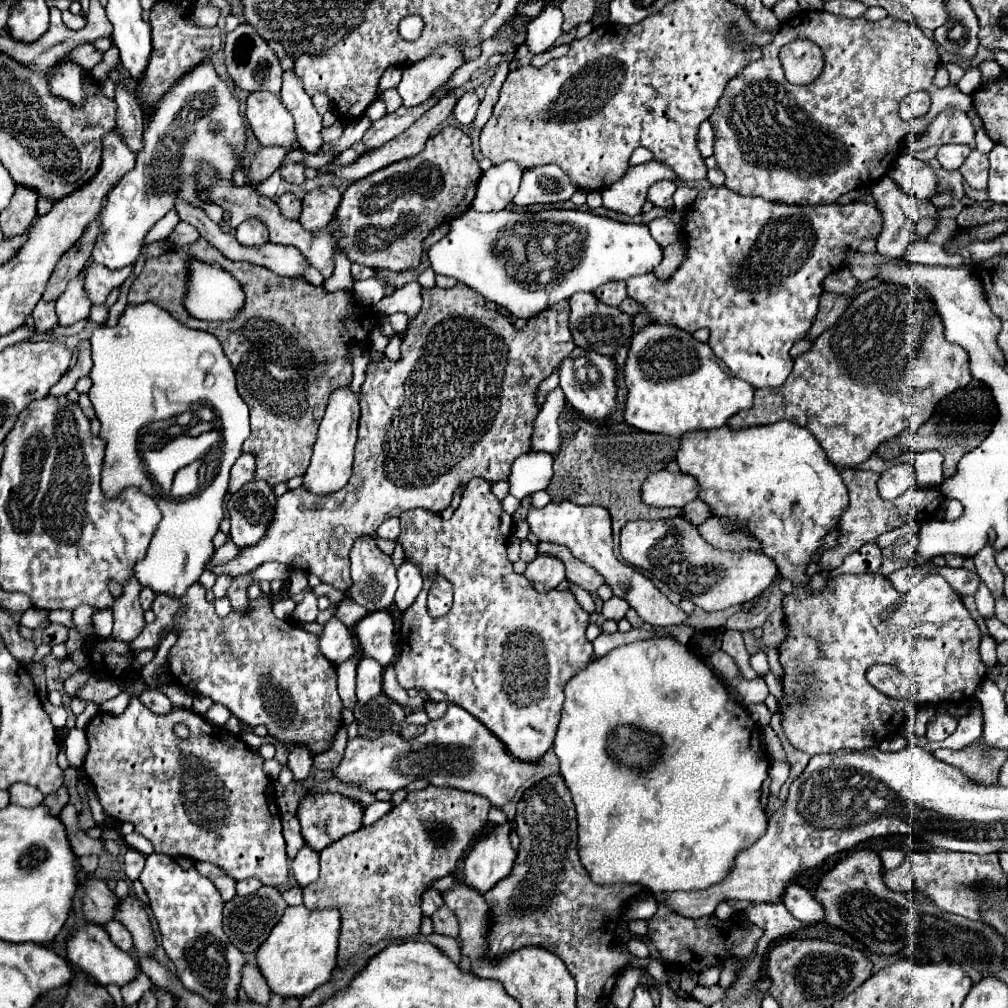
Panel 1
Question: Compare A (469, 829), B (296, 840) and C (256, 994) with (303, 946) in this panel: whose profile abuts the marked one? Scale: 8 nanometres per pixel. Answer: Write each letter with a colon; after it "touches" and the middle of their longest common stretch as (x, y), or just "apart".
A: touches (339, 924)
B: apart
C: touches (263, 976)

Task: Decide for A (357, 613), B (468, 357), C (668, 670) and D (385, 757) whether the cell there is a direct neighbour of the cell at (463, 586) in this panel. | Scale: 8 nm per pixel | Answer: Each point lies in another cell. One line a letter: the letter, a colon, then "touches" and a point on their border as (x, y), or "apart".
A: apart
B: touches (420, 507)
C: touches (564, 699)
D: touches (493, 733)

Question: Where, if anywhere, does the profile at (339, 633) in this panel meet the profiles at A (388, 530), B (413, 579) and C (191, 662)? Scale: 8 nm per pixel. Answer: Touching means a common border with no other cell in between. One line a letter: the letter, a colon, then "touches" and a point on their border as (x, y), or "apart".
A: apart
B: apart
C: touches (324, 655)

